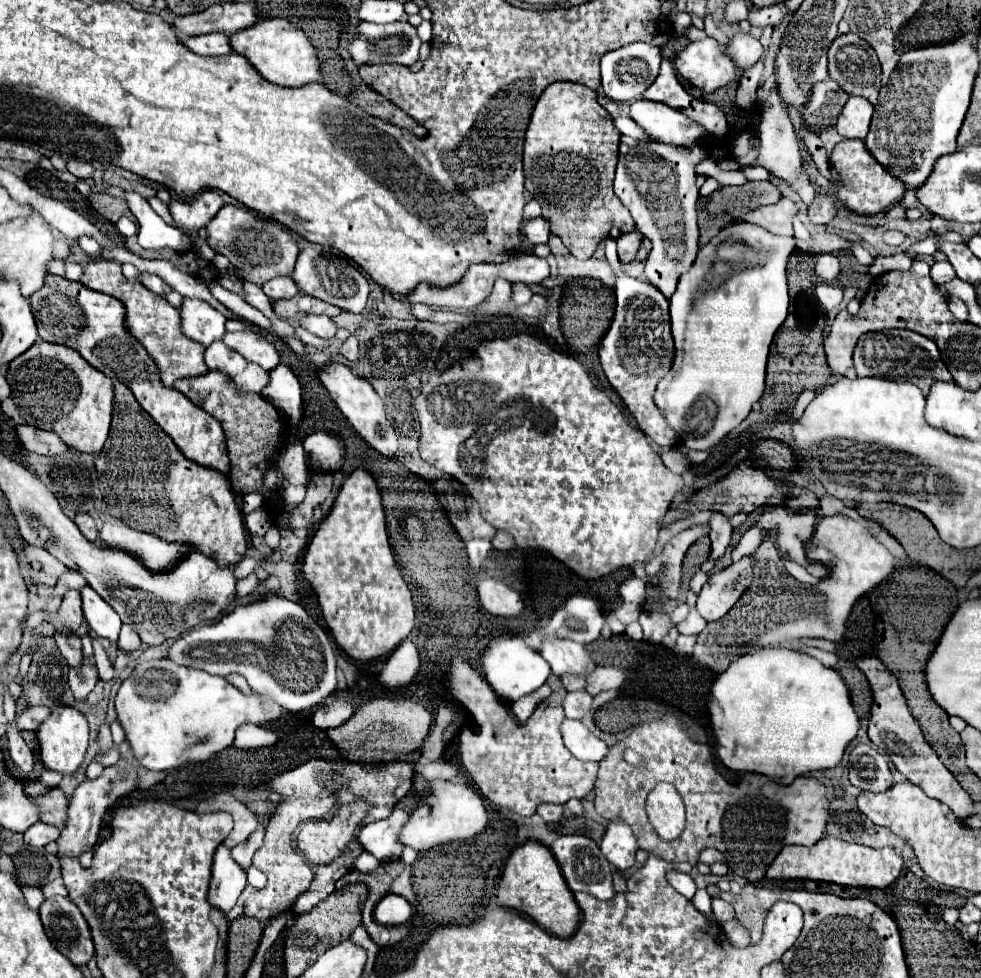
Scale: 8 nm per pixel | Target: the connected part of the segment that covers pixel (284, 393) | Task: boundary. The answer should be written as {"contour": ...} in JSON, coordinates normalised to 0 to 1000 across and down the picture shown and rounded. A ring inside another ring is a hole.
{"contour":[[[285,372],[275,380],[275,391],[267,399],[267,405],[281,415],[281,419],[294,429],[296,436],[302,436],[308,427],[308,399],[300,380]]]}

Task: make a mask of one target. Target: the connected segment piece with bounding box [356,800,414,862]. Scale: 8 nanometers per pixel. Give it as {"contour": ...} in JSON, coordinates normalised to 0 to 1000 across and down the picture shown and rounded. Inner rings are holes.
{"contour":[[[412,818],[402,826],[398,836],[381,840],[381,843],[373,843],[371,847],[367,847],[363,859],[369,865],[369,869],[379,873],[387,881],[406,879],[412,869],[410,863],[406,863],[406,851],[408,851],[408,845],[412,843],[414,834],[418,834],[420,826],[422,824]]]}

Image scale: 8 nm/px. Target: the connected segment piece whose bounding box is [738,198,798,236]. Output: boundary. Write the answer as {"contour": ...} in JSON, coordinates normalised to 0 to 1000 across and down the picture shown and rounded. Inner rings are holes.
{"contour":[[[797,202],[795,207],[791,207],[787,211],[777,211],[777,213],[765,215],[762,219],[754,221],[752,227],[767,227],[793,241],[809,241],[807,223],[811,221],[811,217],[813,217],[813,209],[805,202]]]}

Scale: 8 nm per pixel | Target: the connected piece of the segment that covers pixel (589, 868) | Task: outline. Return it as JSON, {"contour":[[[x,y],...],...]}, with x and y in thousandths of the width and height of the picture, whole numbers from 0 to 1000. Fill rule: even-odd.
{"contour":[[[583,853],[583,855],[569,855],[569,859],[561,865],[565,877],[571,883],[571,890],[581,906],[581,910],[589,912],[599,912],[606,914],[610,920],[622,920],[628,912],[624,906],[624,885],[622,881],[618,881],[618,877],[614,877],[614,871],[610,867],[610,863],[606,859],[601,859],[599,855],[591,855],[591,853]]]}

